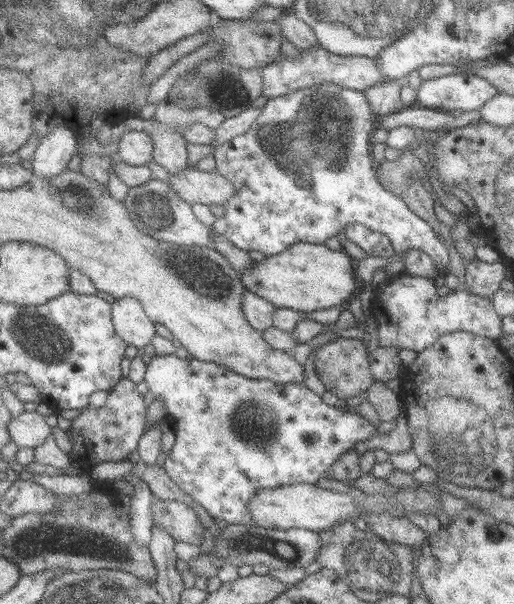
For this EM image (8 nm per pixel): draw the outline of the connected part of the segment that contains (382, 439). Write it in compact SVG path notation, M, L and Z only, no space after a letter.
M401 414L396 417L395 428L384 434L373 432L371 437L363 440L363 443L357 443L359 453L363 451L371 451L374 449L383 449L388 454L395 452L404 452L411 449L411 438L408 432L408 423L406 422L406 415Z

